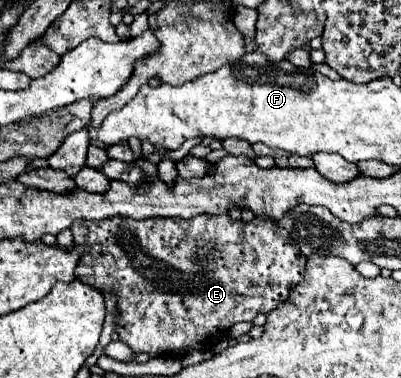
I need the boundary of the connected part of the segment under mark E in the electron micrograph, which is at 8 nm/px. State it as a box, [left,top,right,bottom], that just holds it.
[72,214,306,356]

